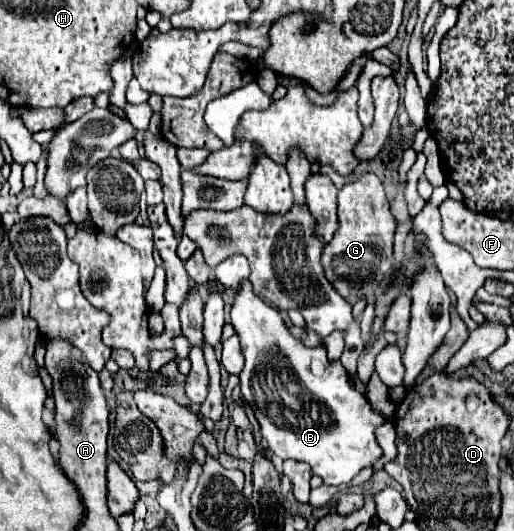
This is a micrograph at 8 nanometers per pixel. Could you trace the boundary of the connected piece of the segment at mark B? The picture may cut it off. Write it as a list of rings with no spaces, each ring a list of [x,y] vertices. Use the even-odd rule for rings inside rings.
[[[250,281],[238,289],[230,317],[240,337],[244,355],[240,389],[244,399],[254,409],[254,415],[262,429],[262,439],[274,455],[280,459],[306,461],[312,473],[322,477],[326,485],[350,483],[362,469],[372,467],[382,457],[382,451],[384,457],[372,467],[374,471],[382,469],[384,461],[396,455],[394,423],[388,421],[388,417],[382,413],[374,411],[366,395],[350,387],[348,371],[340,361],[330,361],[324,347],[310,349],[294,339],[288,333],[280,313],[252,293]],[[282,371],[288,371],[286,375],[290,377],[294,375],[298,385],[288,385],[284,379],[282,385],[286,395],[268,401],[268,409],[258,407],[252,385],[266,385],[268,373],[274,373],[278,377]],[[386,421],[388,425],[384,425]],[[380,425],[382,429],[378,431],[376,441],[376,429]]]

